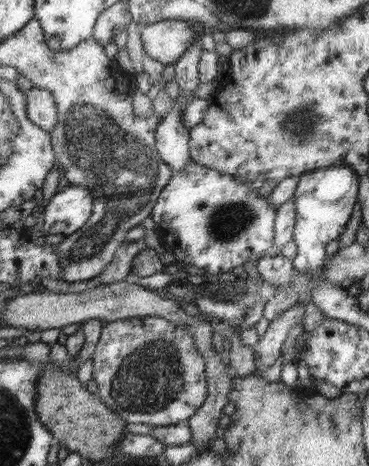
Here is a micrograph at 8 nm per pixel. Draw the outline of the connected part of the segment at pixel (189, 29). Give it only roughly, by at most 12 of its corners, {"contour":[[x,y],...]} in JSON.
{"contour":[[189,20],[145,24],[141,43],[164,66],[195,41]]}

